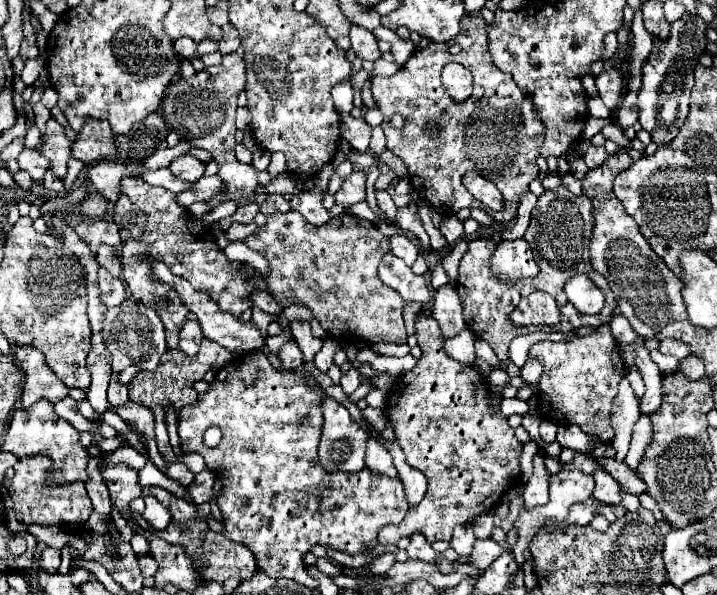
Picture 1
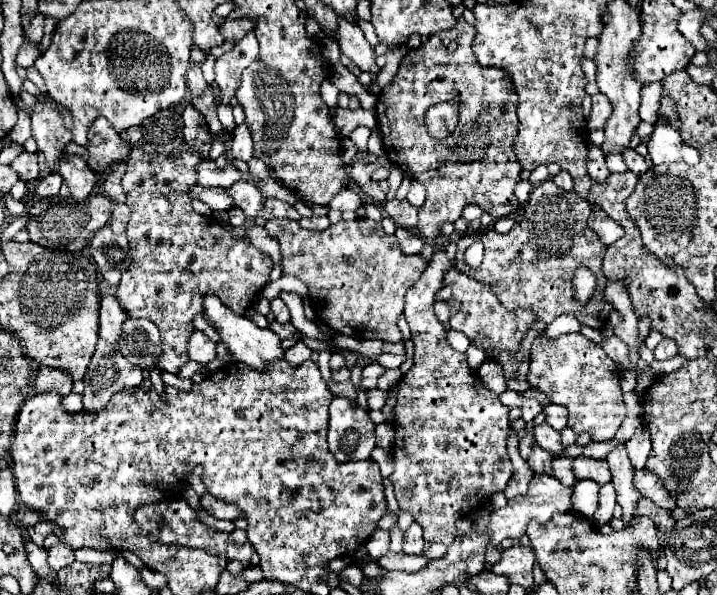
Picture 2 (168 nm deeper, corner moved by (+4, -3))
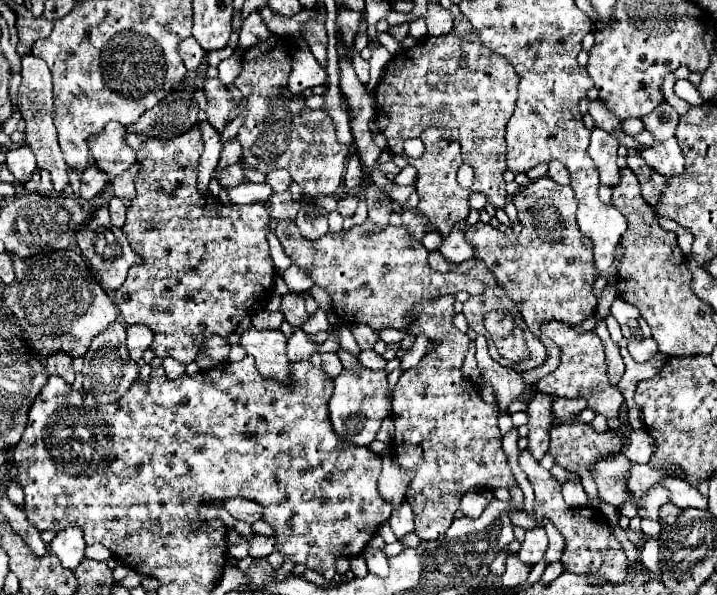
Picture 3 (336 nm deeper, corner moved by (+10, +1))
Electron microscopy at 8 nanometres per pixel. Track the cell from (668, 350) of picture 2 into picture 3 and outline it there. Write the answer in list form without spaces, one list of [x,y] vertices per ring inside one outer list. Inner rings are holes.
[[[652,337],[650,339],[642,339],[642,341],[634,339],[634,341],[628,343],[628,351],[634,357],[634,361],[644,363],[644,361],[650,361],[658,353],[658,345],[656,345],[656,341]]]

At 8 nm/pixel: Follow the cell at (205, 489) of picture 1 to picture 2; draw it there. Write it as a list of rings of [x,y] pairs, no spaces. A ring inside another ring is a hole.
[[[206,493],[202,497],[202,507],[216,519],[246,519],[246,515],[236,507],[236,505],[228,505],[228,503],[222,503],[218,499],[214,499],[210,493]]]

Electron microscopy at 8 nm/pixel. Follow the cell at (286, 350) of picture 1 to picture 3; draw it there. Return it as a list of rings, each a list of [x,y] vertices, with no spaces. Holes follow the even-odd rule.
[[[296,327],[294,335],[288,339],[286,345],[286,355],[290,361],[300,361],[300,359],[310,359],[310,355],[316,351],[316,345],[306,337],[302,329]]]

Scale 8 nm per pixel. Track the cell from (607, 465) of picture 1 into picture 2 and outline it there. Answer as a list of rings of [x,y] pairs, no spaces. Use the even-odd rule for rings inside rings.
[[[640,469],[634,471],[634,487],[638,487],[638,491],[642,493],[642,497],[652,499],[656,505],[664,507],[664,509],[676,509],[676,497],[670,495],[666,491],[666,487],[662,485],[662,479],[656,477],[654,473],[650,473],[648,469]]]

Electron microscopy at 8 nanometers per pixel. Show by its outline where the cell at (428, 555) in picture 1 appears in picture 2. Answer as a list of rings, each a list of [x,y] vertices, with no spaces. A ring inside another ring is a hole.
[[[412,523],[404,531],[404,545],[402,551],[408,555],[420,555],[424,549],[424,539],[422,539],[422,527],[418,523]]]

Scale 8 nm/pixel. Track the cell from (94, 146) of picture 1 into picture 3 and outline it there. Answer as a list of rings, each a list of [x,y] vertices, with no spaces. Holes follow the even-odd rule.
[[[108,123],[100,135],[88,139],[90,155],[96,159],[96,167],[110,177],[120,175],[132,163],[136,163],[136,153],[124,141],[124,127],[120,123]]]

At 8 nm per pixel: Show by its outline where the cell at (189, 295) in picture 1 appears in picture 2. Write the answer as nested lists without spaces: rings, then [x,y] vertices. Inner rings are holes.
[[[208,295],[204,299],[204,309],[206,309],[206,315],[208,315],[208,321],[210,325],[220,333],[222,337],[222,343],[228,345],[232,357],[240,363],[246,363],[248,367],[252,369],[258,369],[258,371],[266,371],[274,361],[278,359],[284,359],[284,349],[282,349],[282,339],[270,331],[270,329],[260,329],[256,327],[248,317],[242,317],[242,315],[234,315],[228,307],[224,307],[220,303],[218,297],[214,295]]]

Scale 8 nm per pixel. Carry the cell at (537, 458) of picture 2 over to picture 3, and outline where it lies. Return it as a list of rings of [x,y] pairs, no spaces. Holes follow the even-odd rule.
[[[536,391],[534,397],[528,401],[528,451],[534,459],[542,459],[548,453],[548,429],[552,427],[552,395]]]

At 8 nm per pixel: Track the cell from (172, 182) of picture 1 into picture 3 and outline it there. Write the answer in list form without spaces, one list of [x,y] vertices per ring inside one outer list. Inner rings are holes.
[[[242,183],[240,187],[226,187],[228,201],[232,201],[232,203],[262,203],[272,193],[274,191],[266,183],[262,183],[262,185],[258,185],[258,183]]]

